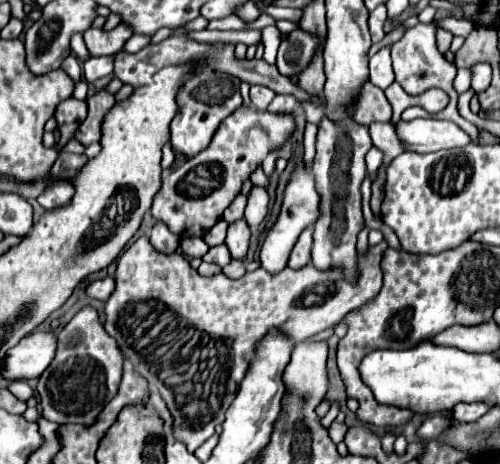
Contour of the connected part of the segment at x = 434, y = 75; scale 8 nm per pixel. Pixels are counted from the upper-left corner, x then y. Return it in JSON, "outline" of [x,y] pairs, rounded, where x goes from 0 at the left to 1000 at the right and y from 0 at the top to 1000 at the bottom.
{"outline":[[[892,37],[892,41],[868,41],[864,50],[836,50],[832,58],[816,63],[808,71],[808,80],[784,97],[784,136],[788,136],[788,157],[792,157],[792,175],[804,183],[804,192],[816,200],[816,205],[840,205],[848,200],[852,192],[864,192],[864,188],[880,188],[896,200],[900,209],[900,222],[888,239],[880,244],[868,244],[872,256],[896,256],[896,261],[908,261],[912,269],[920,269],[936,291],[948,295],[948,304],[956,300],[956,274],[944,269],[940,261],[932,261],[920,244],[916,244],[916,200],[904,183],[908,166],[912,166],[912,144],[900,140],[872,106],[872,63],[896,63],[904,75],[924,75],[924,80],[936,80],[936,71],[944,67],[944,50],[940,45],[920,45],[920,41],[908,41],[908,37]]]}

